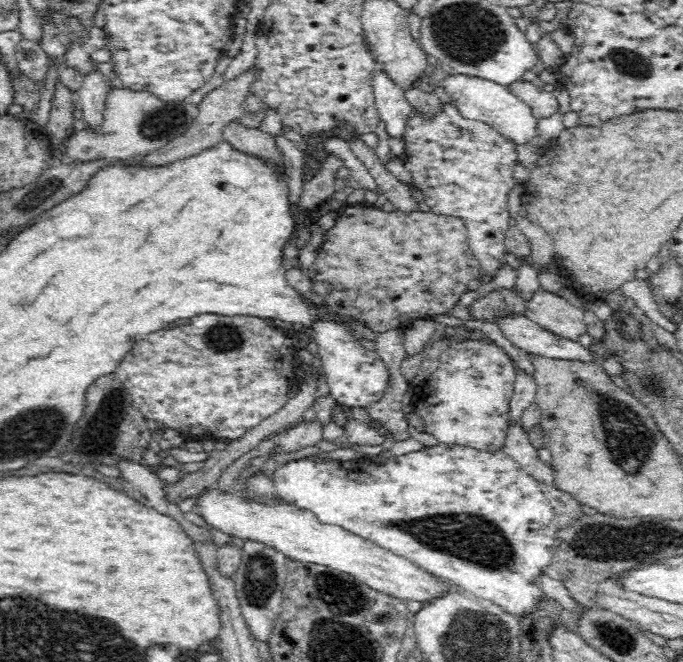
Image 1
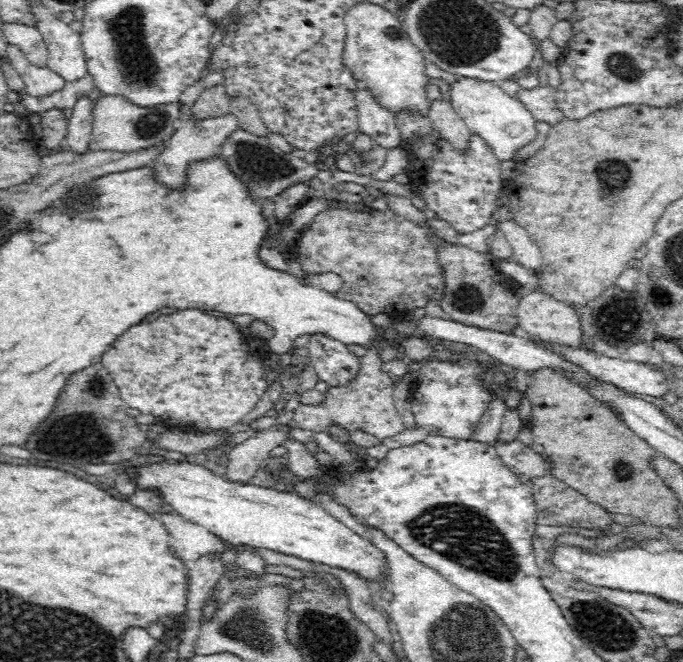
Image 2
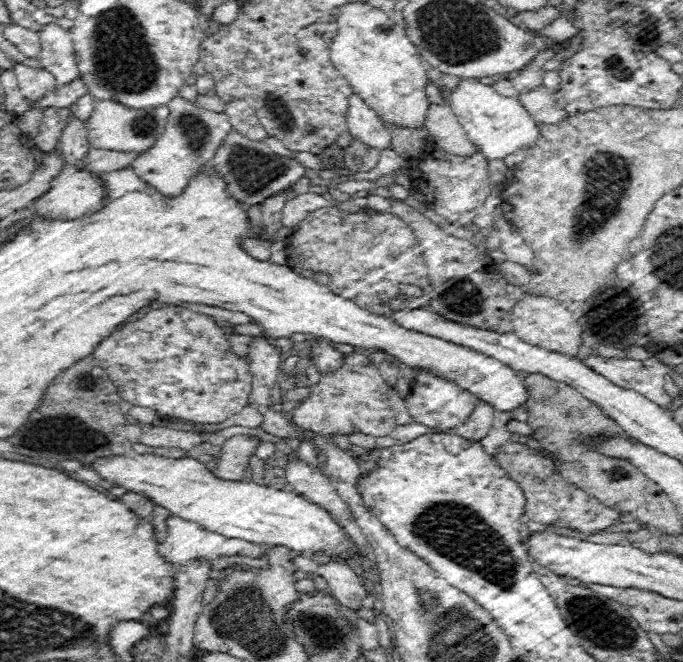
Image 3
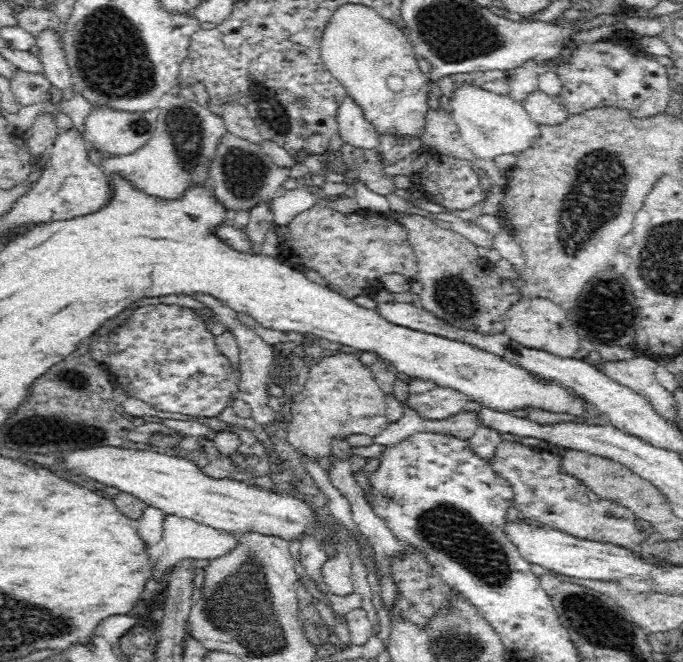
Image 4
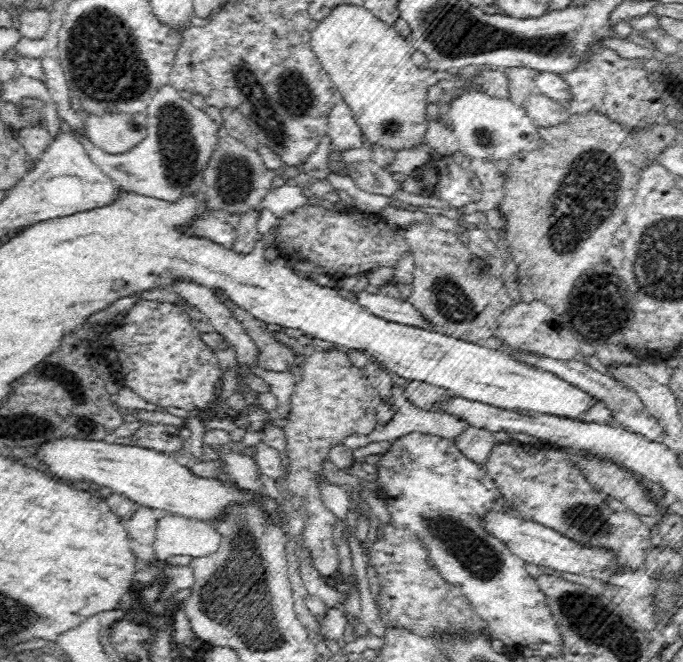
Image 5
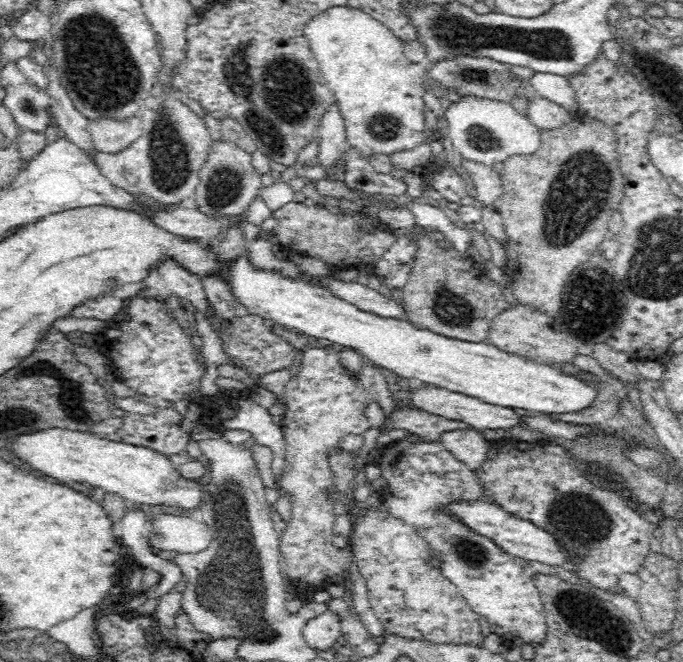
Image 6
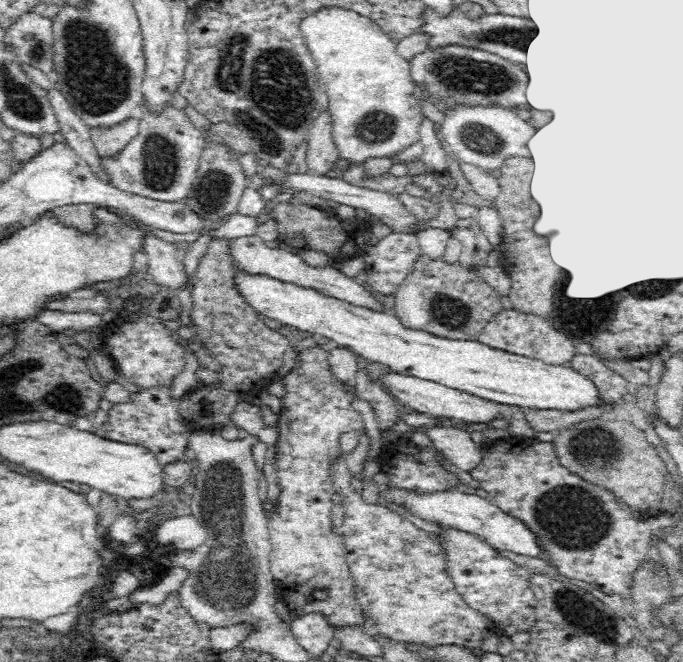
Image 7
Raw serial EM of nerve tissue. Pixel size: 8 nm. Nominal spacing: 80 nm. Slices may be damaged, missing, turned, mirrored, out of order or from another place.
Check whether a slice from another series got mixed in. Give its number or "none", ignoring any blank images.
none

